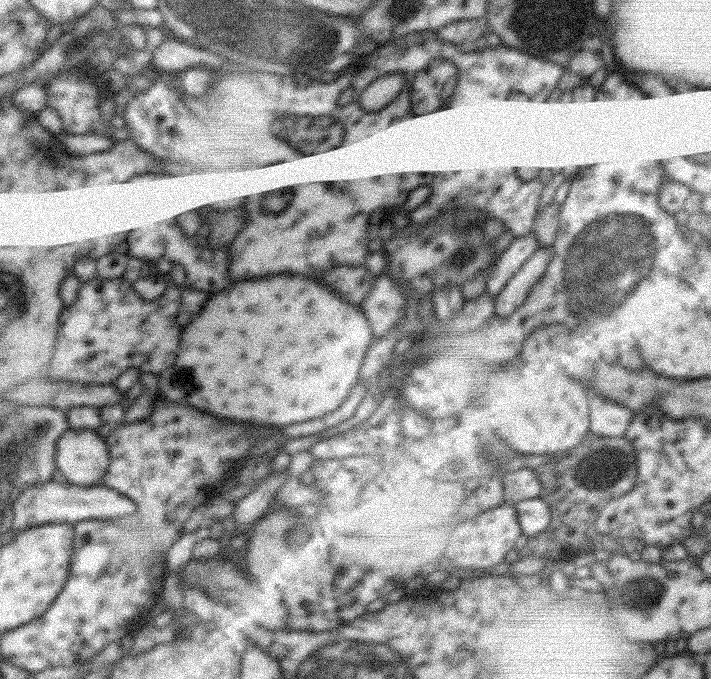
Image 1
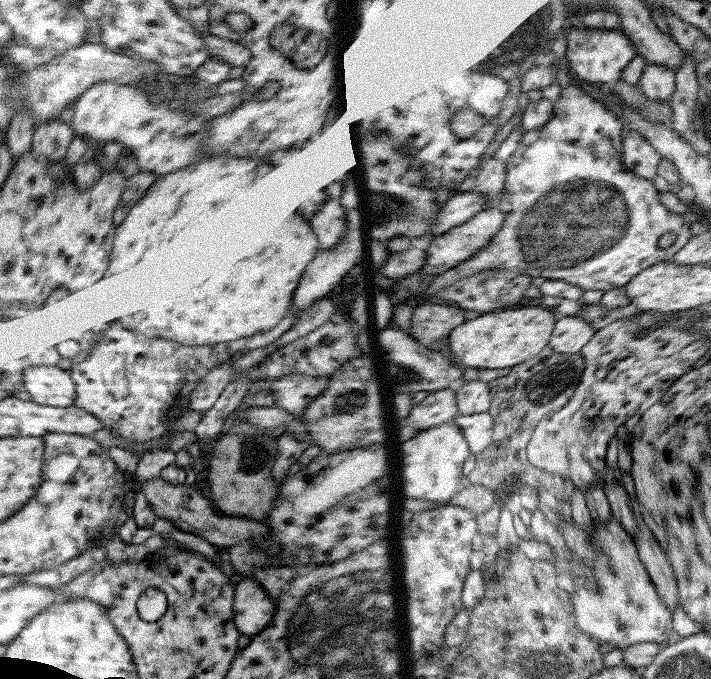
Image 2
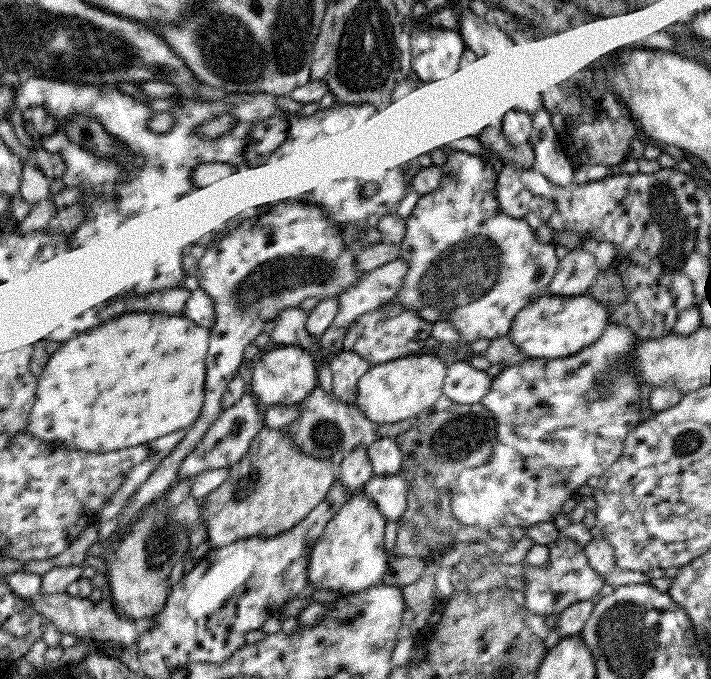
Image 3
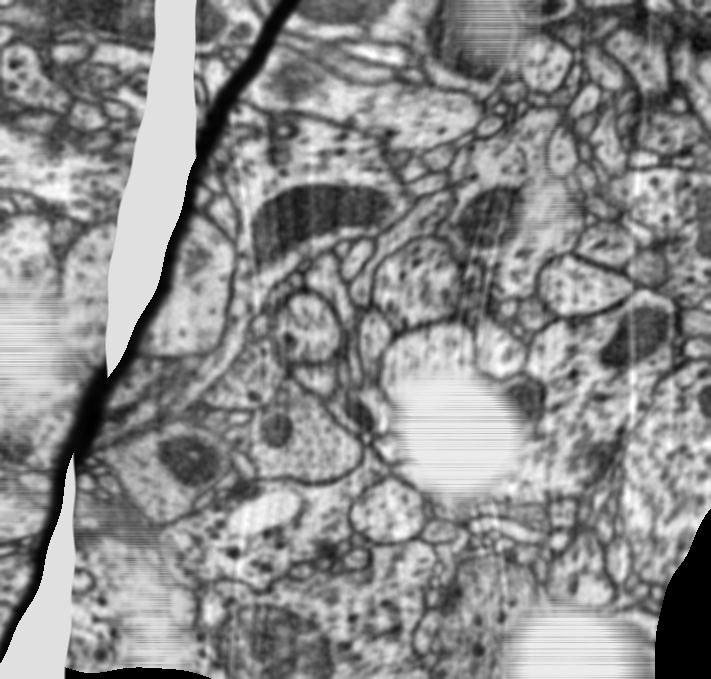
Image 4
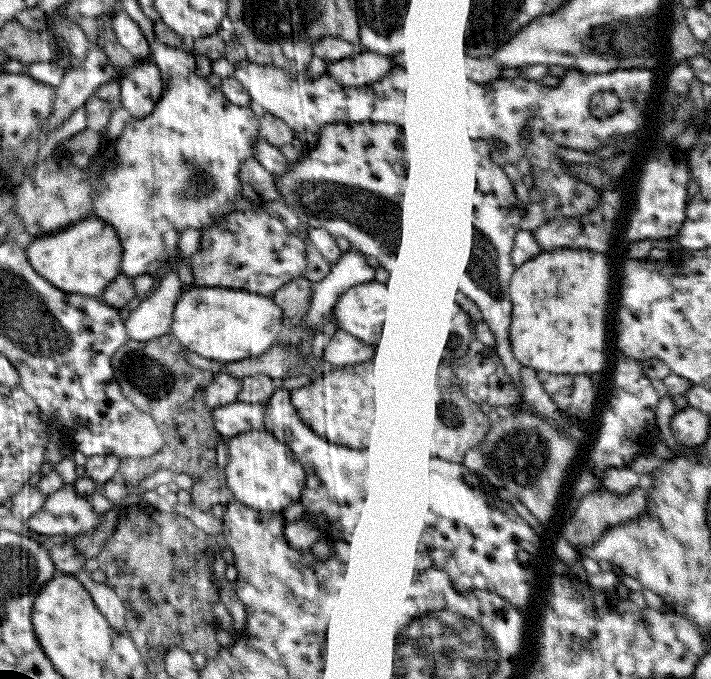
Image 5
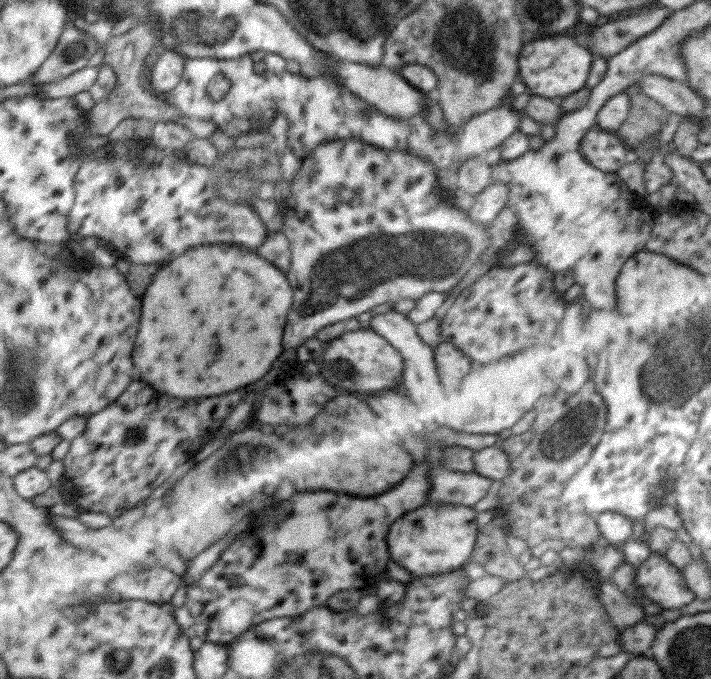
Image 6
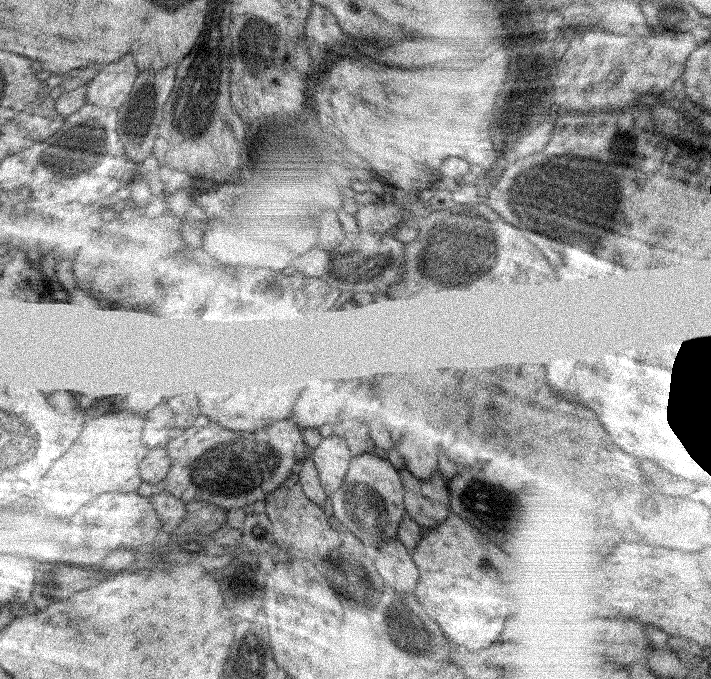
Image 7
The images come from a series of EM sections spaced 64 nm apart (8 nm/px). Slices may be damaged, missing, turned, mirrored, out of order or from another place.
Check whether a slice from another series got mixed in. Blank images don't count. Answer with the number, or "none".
7

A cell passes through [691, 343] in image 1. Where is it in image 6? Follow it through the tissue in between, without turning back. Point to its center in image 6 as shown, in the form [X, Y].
[650, 288]

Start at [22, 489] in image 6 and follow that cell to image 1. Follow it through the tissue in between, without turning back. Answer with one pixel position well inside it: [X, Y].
[81, 454]

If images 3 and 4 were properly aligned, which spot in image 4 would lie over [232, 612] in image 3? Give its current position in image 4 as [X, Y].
[279, 542]

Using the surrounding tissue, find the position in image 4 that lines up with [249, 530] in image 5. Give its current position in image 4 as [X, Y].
[407, 563]

